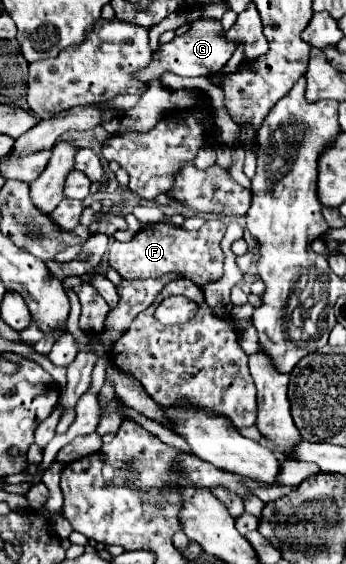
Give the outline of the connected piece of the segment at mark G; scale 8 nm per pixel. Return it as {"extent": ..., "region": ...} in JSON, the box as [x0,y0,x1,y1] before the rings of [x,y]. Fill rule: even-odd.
{"extent":[135,19,237,81],"region":[[[199,19],[193,21],[189,31],[185,31],[183,35],[175,35],[173,41],[165,43],[161,47],[161,51],[157,51],[153,55],[153,61],[147,69],[143,69],[141,73],[137,73],[135,77],[141,81],[149,81],[153,77],[161,77],[165,71],[177,73],[181,77],[199,77],[199,75],[207,75],[211,71],[219,71],[225,67],[225,63],[229,61],[231,53],[237,49],[237,45],[233,45],[233,41],[229,41],[225,37],[225,29],[221,25],[219,19]]]}

